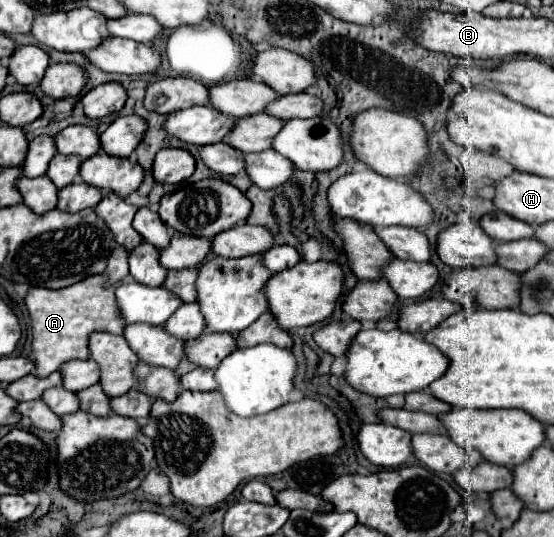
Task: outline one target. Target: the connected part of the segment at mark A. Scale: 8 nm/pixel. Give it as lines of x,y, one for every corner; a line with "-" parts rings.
93,275
91,279
83,279
83,283
75,283
63,289
41,289
31,287
25,295
25,305
31,317
33,329
33,363
37,377
47,377
57,371
61,363
71,359
87,359
89,357
89,335
93,331
107,333
123,333
123,319
115,307
115,285
105,285
105,275

